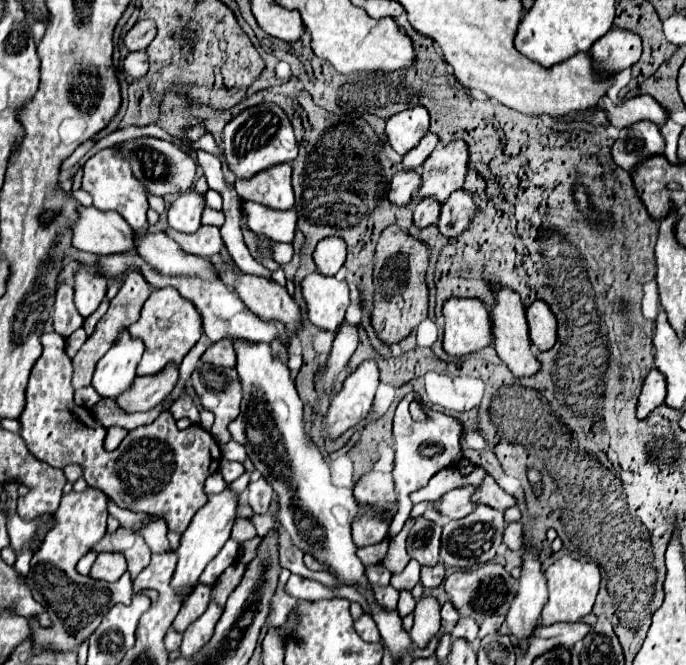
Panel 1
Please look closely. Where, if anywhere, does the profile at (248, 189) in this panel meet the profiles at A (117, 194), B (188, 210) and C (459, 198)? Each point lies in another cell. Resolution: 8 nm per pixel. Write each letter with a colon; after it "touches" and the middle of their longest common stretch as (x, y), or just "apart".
A: apart
B: apart
C: apart

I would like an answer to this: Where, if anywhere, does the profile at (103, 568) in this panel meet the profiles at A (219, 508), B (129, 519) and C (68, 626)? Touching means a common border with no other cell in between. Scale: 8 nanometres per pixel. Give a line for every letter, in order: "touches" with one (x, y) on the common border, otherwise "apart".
A: apart
B: apart
C: touches (103, 580)

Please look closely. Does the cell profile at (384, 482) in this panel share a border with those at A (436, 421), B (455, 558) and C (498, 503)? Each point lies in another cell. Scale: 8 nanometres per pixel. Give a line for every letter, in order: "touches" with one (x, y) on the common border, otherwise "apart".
A: touches (397, 503)
B: apart
C: apart

